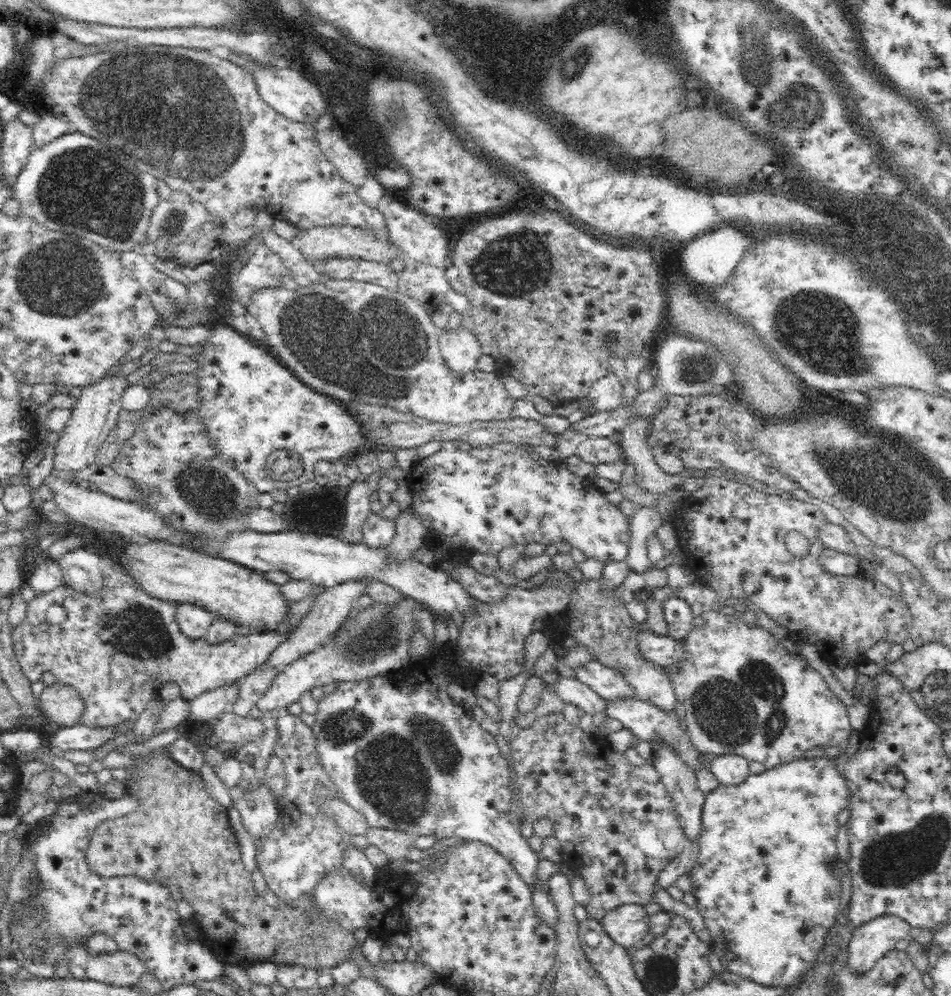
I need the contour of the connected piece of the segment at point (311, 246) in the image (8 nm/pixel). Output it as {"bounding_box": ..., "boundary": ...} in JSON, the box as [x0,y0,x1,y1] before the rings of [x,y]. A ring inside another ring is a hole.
{"bounding_box":[298,225,394,261],"boundary":[[[330,225],[327,227],[316,227],[307,231],[298,230],[298,236],[301,237],[301,252],[310,261],[312,258],[324,258],[324,256],[360,256],[370,259],[370,256],[380,256],[380,252],[384,254],[384,260],[394,260],[394,256],[390,256],[390,244],[388,240],[380,240],[376,238],[374,232],[370,231],[369,226],[354,225]]]}

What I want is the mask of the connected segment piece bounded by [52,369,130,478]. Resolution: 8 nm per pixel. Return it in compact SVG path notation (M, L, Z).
M114 369L96 383L82 388L81 396L72 406L70 418L61 430L62 436L55 444L52 470L54 474L72 478L74 472L95 462L97 449L107 440L111 430L116 427L117 418L120 418L123 392L128 385L129 375L118 374L118 369Z

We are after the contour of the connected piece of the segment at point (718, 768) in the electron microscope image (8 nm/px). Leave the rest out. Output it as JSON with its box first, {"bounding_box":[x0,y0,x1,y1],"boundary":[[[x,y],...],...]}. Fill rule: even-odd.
{"bounding_box":[711,754,750,786],"boundary":[[[740,754],[718,755],[711,760],[712,773],[721,785],[736,786],[750,776],[750,762]]]}

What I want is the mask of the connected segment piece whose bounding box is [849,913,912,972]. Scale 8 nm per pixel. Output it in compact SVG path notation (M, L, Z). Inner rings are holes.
M884 913L859 926L849 948L849 963L856 972L870 970L894 944L910 934L911 924L892 913Z

